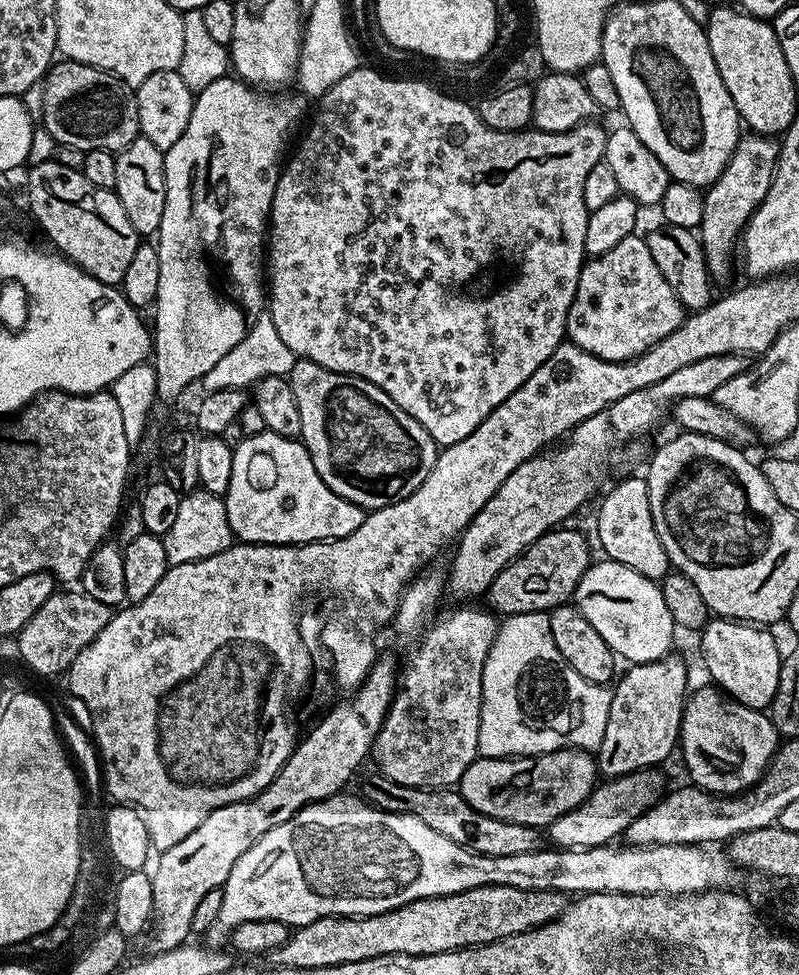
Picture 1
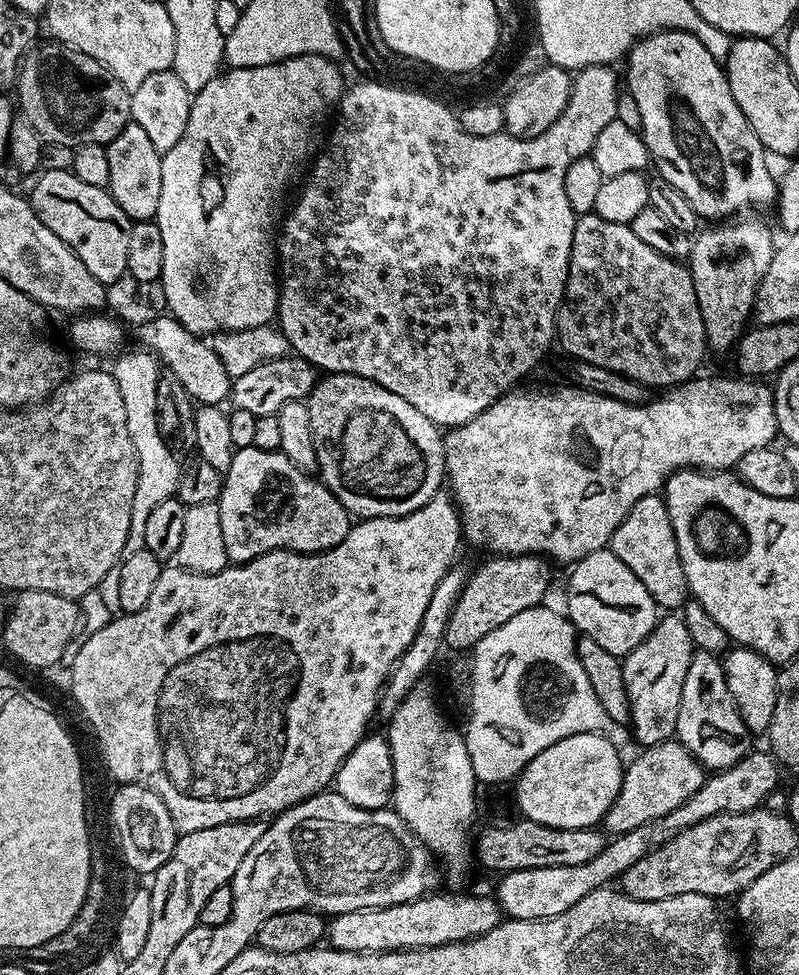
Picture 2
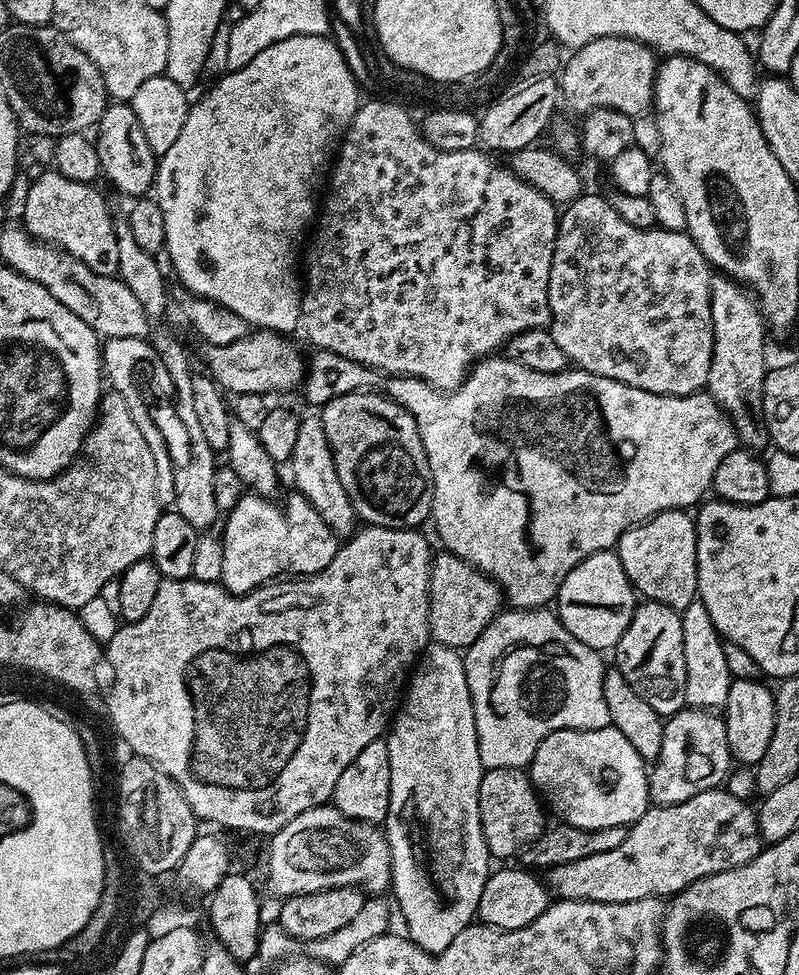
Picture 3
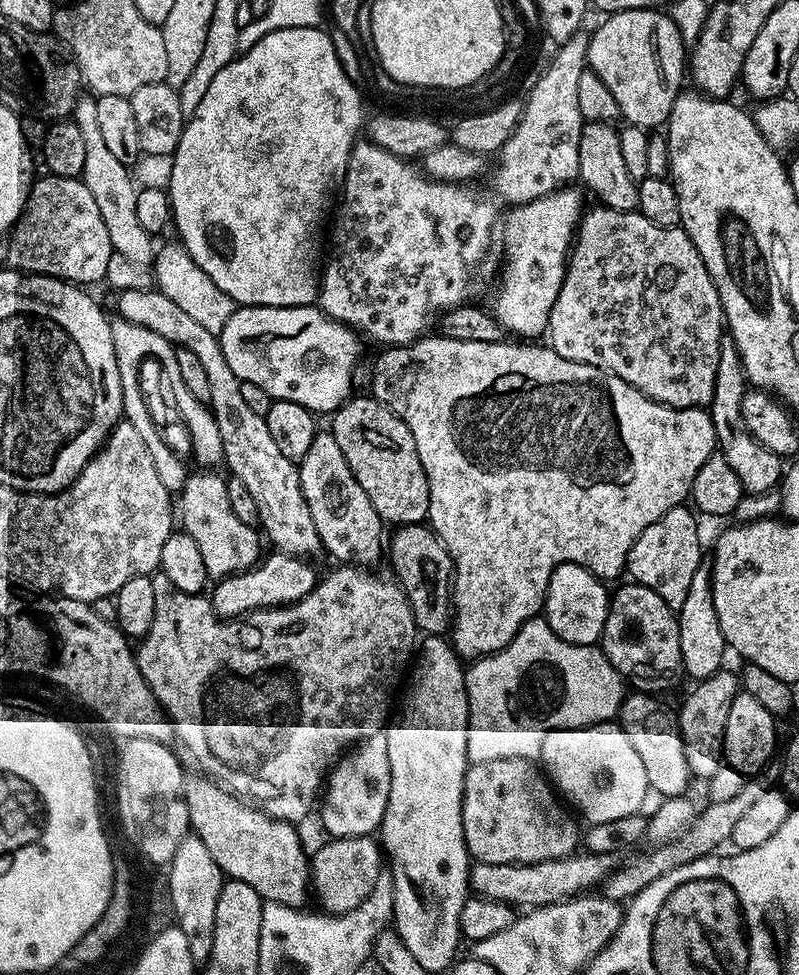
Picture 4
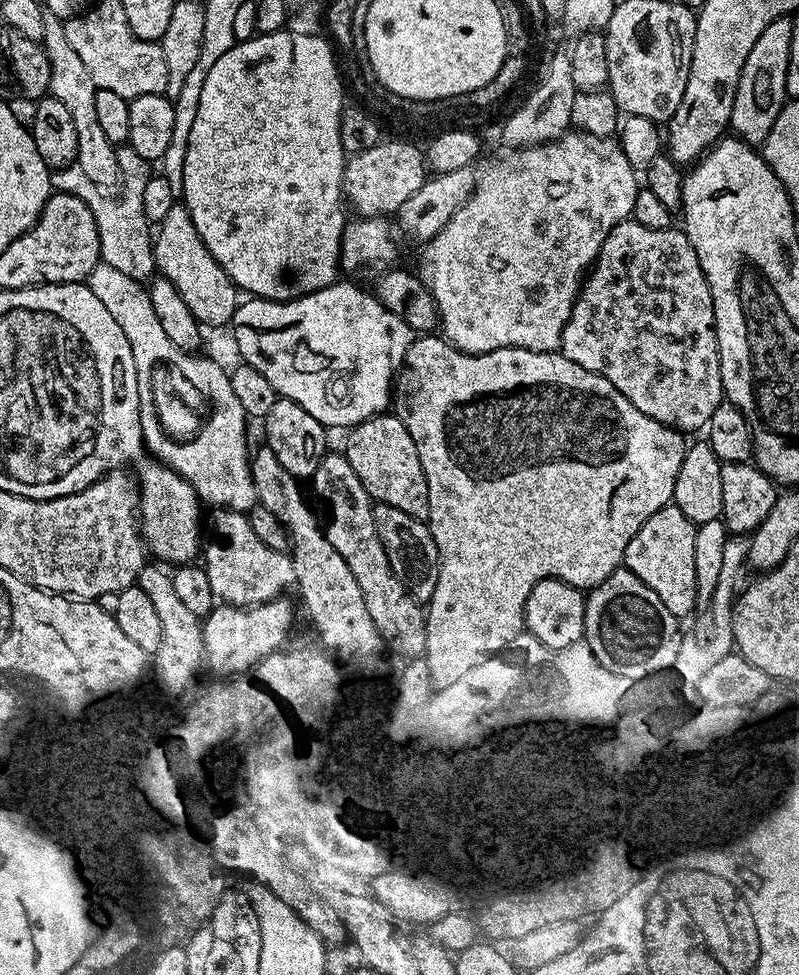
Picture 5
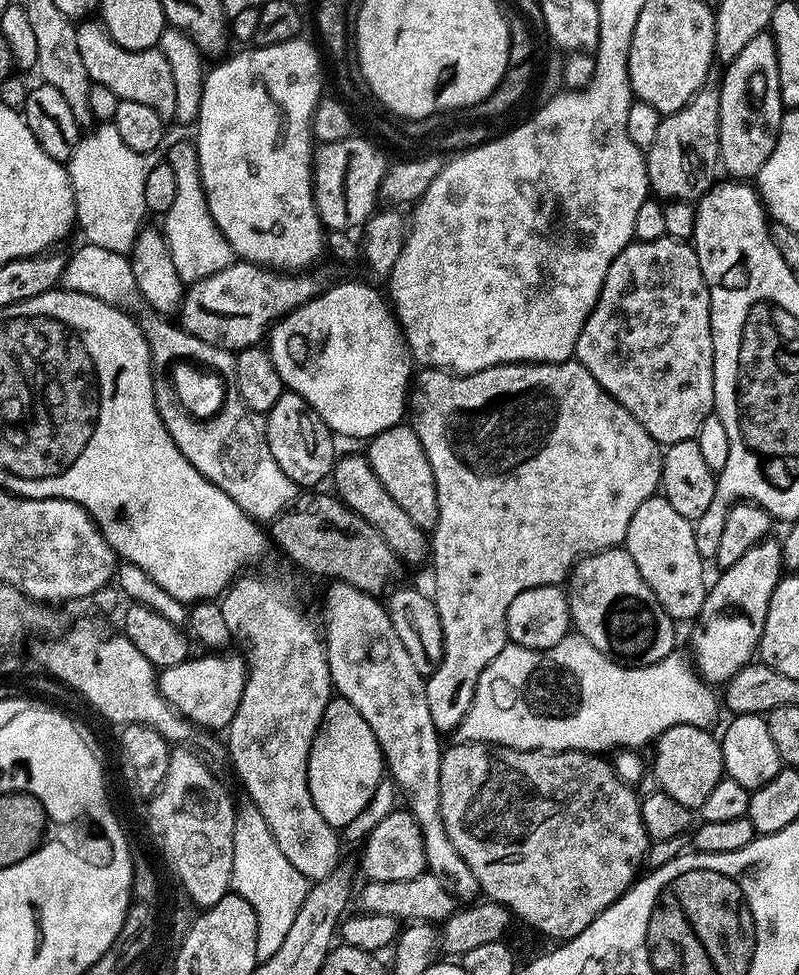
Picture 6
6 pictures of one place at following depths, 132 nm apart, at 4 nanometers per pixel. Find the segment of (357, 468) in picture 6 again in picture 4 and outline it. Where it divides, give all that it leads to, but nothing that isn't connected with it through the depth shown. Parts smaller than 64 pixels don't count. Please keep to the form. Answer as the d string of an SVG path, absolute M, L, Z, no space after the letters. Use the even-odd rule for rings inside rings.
M402 524L393 532L386 544L386 556L392 559L394 579L410 602L416 627L430 636L444 636L452 627L450 585L454 573L450 554L431 527L424 524Z

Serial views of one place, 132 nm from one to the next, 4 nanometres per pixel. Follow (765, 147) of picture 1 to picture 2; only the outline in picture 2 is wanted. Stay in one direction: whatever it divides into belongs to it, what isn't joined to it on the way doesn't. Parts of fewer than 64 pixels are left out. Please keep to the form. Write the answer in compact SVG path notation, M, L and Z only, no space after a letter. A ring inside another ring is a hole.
M748 214L740 218L745 220L705 227L708 229L693 239L692 252L686 257L694 294L698 294L698 310L702 310L708 346L713 353L735 349L746 331L747 320L753 319L758 286L766 270L770 270L774 251L772 232L756 216L759 215Z

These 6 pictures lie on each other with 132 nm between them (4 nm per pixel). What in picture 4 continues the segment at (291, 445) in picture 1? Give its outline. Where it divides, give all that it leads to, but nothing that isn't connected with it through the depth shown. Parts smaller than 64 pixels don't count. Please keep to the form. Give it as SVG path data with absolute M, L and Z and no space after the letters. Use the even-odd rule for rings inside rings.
M269 551L254 568L247 568L245 572L235 572L232 576L225 576L215 581L210 592L212 608L221 618L244 618L249 614L266 608L278 608L289 604L296 604L310 590L314 590L318 583L318 575L311 568L307 559L299 556L287 556L284 552Z

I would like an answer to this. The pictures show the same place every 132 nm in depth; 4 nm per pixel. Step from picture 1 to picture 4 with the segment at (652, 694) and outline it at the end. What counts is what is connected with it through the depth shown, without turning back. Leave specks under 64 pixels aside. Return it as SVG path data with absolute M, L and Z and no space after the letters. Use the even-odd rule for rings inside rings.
M627 582L611 593L608 601L606 626L598 641L607 658L621 677L633 676L636 680L645 680L643 691L648 694L660 694L663 688L672 688L676 679L684 672L684 663L678 642L677 613L646 586Z

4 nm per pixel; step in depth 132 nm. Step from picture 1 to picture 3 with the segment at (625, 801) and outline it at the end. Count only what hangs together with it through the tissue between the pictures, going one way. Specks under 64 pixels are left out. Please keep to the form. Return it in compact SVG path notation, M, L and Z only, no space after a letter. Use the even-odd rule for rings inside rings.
M685 706L664 721L662 750L648 773L649 801L656 806L674 806L694 794L719 788L733 764L723 719L715 711Z

